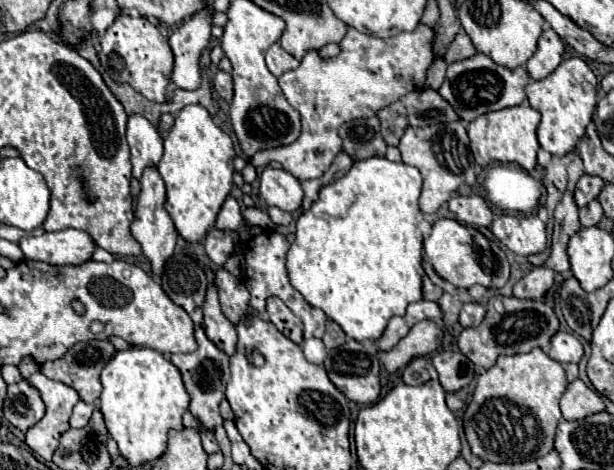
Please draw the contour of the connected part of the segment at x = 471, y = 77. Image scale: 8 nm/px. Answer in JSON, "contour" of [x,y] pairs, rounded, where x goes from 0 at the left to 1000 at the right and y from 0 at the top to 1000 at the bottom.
{"contour":[[[775,111],[769,123],[730,136],[726,166],[723,166],[720,183],[713,187],[713,200],[739,230],[739,238],[746,243],[746,251],[756,264],[765,264],[782,243],[850,221],[857,213],[853,187],[857,187],[860,170],[863,170],[863,162],[860,162],[857,145],[844,140],[844,145],[831,149],[831,145],[808,136],[792,115]]]}

